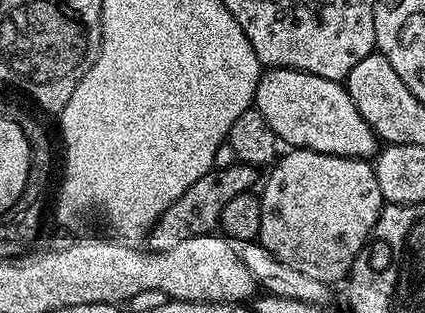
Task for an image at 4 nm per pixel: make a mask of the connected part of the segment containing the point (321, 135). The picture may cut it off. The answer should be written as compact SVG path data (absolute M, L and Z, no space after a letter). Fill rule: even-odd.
M267 68L258 80L253 108L268 119L268 127L276 131L279 142L295 149L311 149L337 157L370 159L379 152L378 136L356 111L356 103L348 95L345 84L299 69Z

